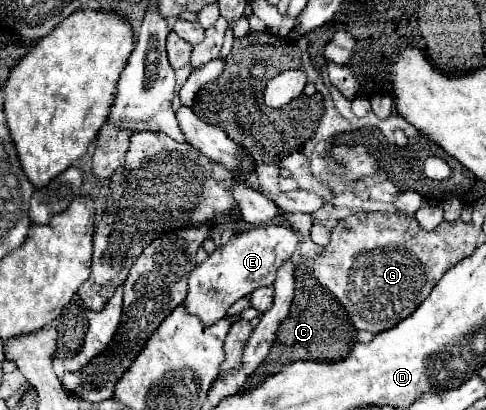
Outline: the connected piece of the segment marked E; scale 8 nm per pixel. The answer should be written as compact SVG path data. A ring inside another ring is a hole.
M270 223L268 227L252 227L230 237L226 245L216 249L204 263L190 273L190 287L184 307L198 315L202 323L212 325L228 313L228 307L250 295L258 287L272 285L276 271L288 261L298 245L298 233L292 227Z

